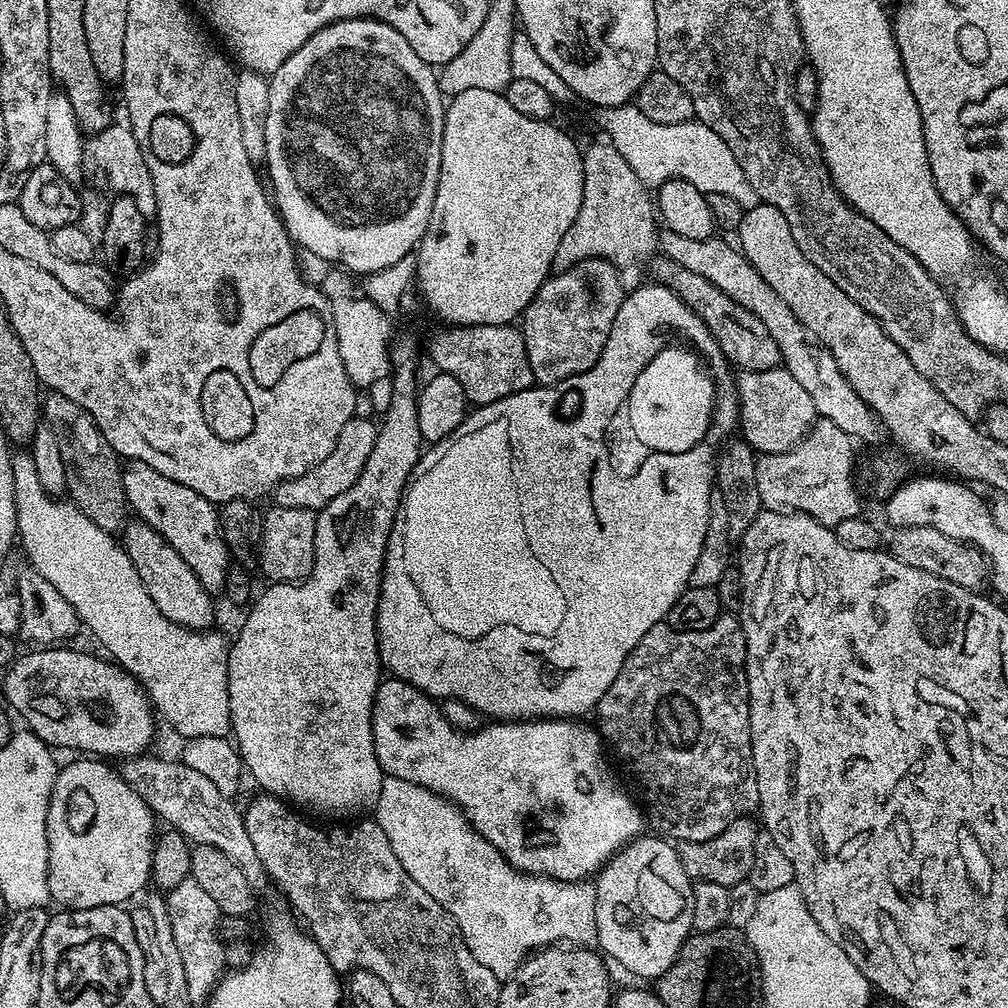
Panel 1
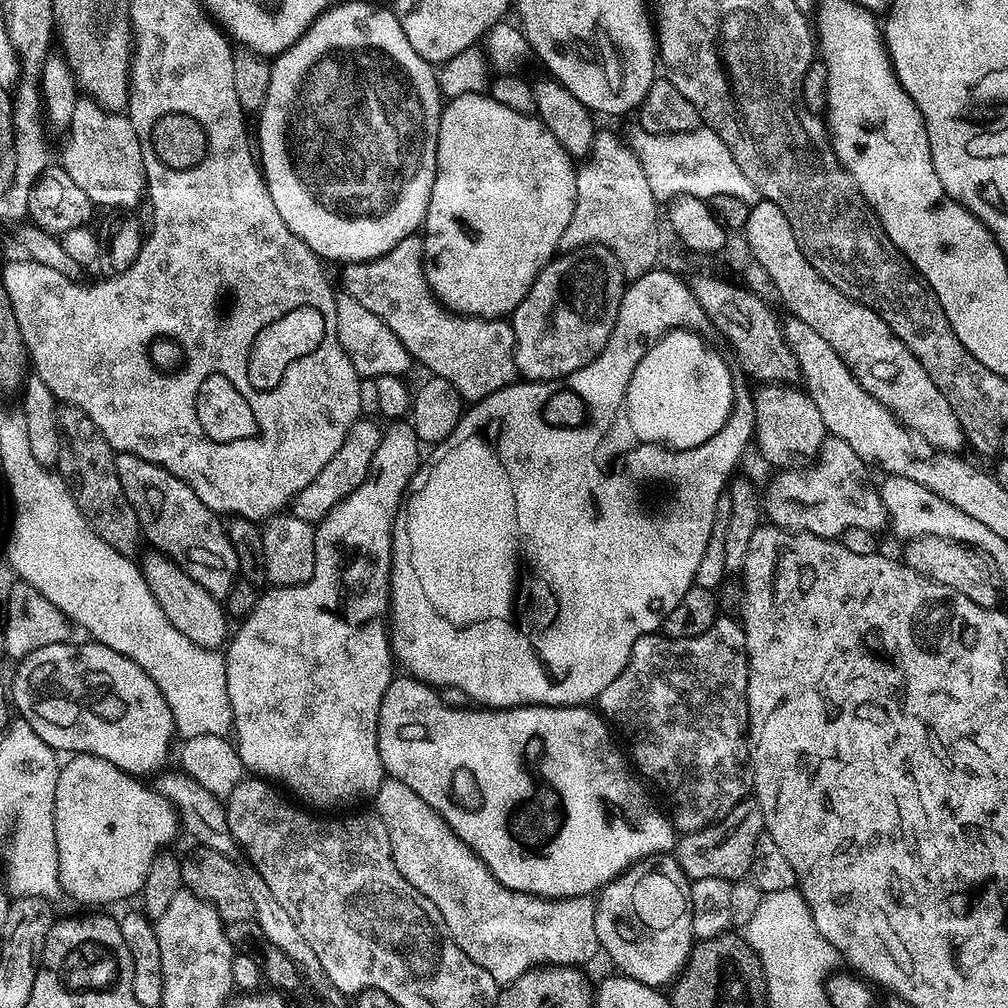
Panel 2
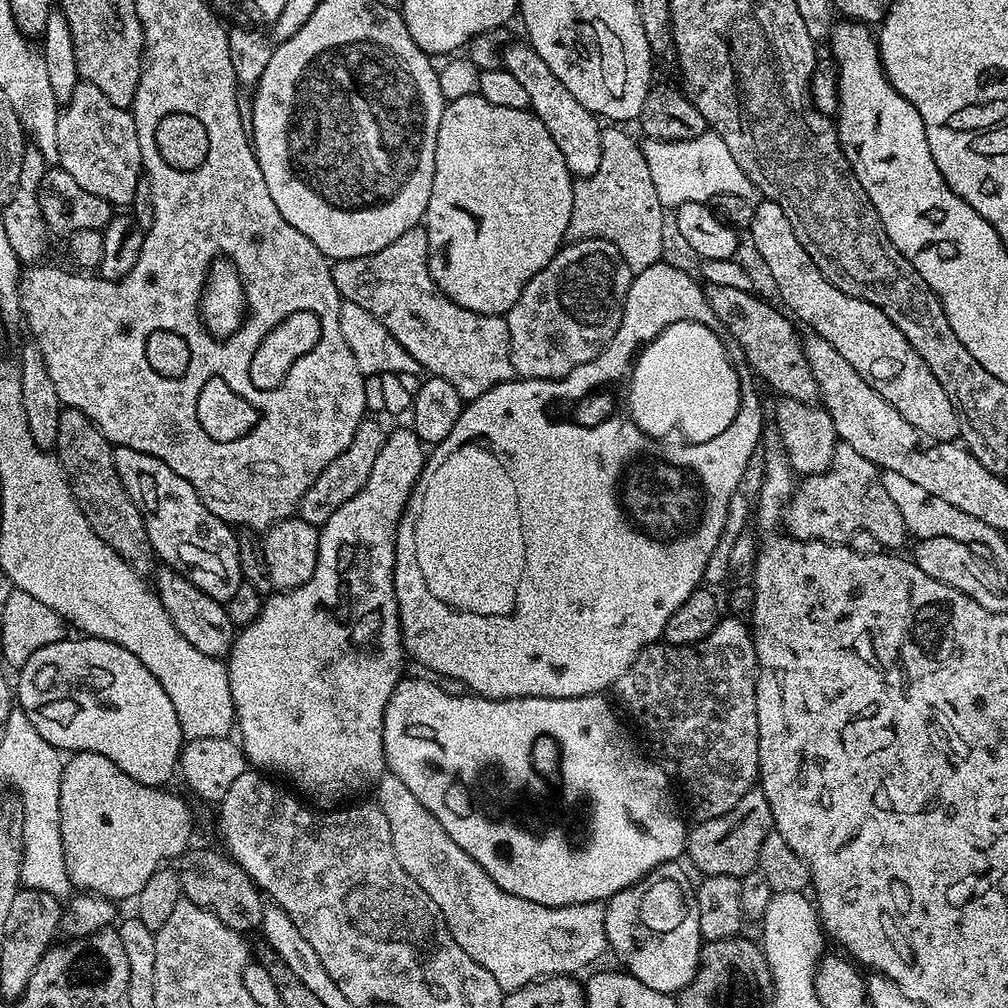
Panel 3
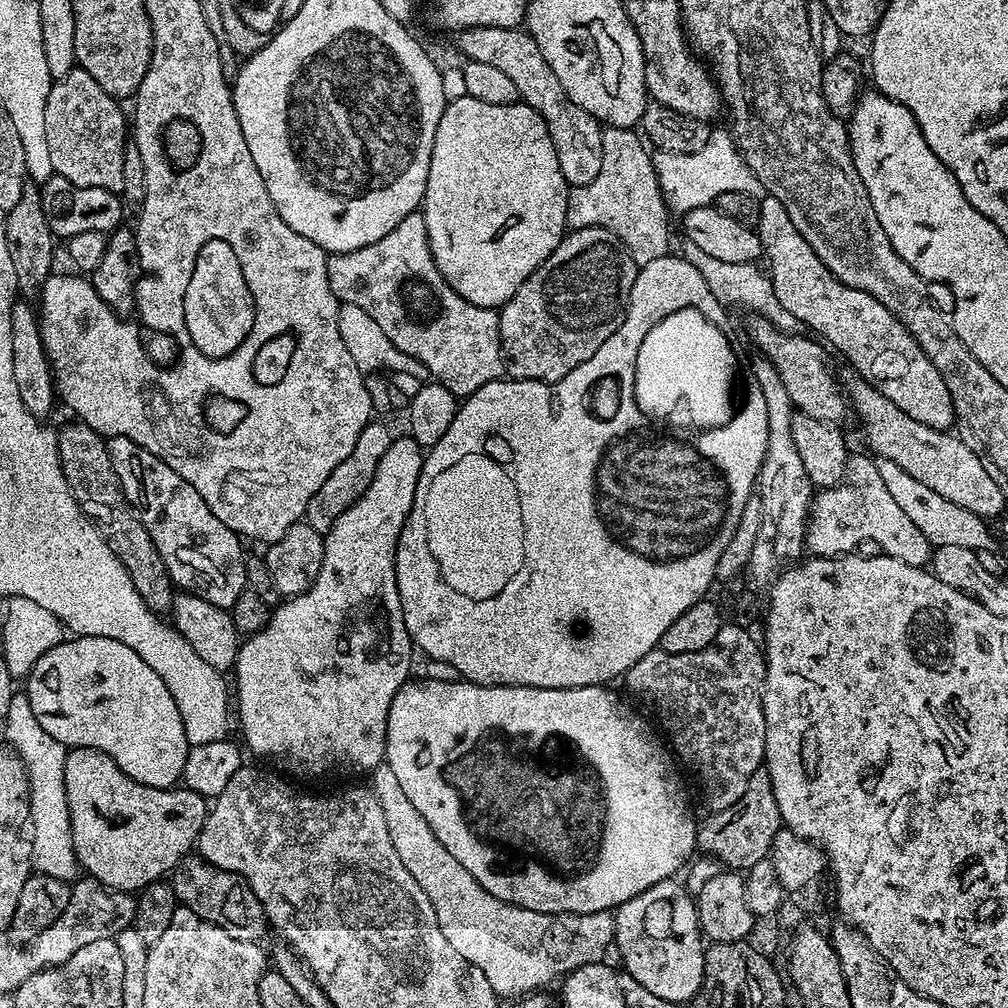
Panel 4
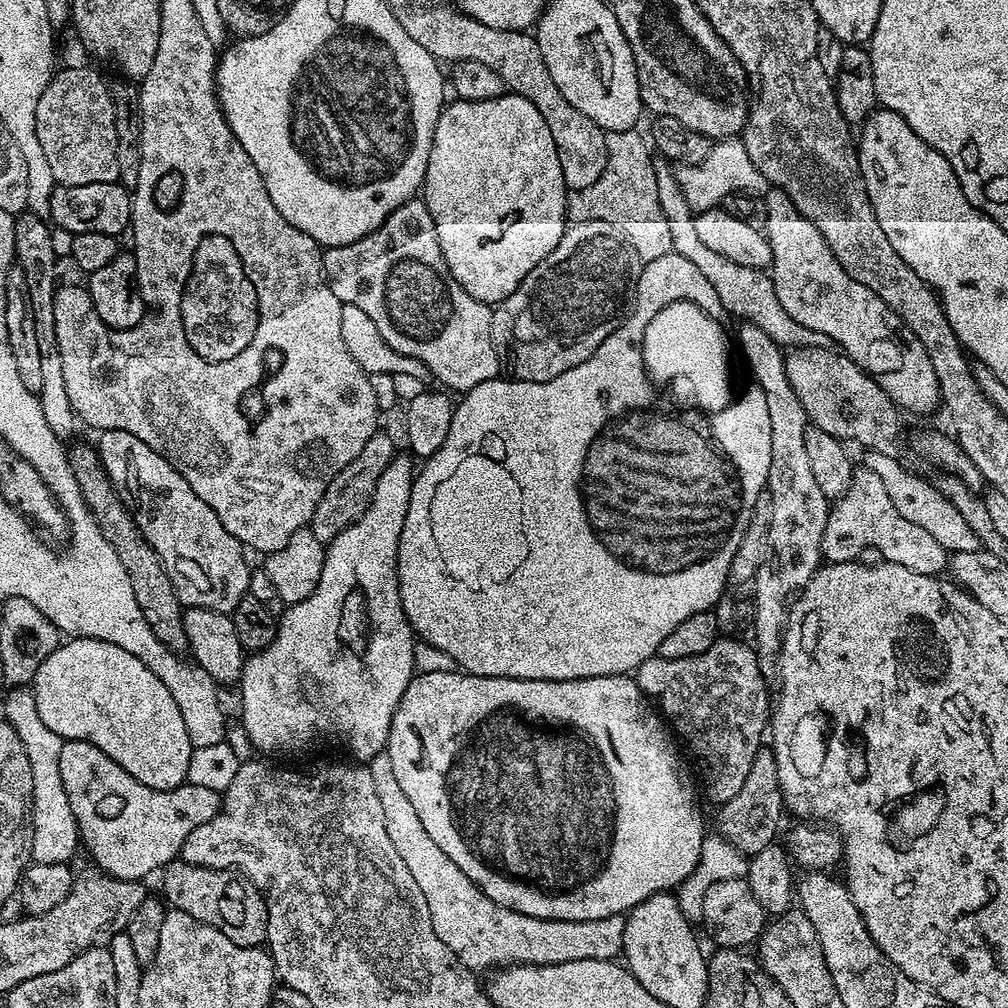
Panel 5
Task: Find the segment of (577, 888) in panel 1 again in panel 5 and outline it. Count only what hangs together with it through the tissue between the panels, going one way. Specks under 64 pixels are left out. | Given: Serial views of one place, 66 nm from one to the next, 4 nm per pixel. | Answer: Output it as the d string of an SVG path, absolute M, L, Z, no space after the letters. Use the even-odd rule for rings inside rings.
M386 754L373 756L370 761L372 777L374 778L374 794L378 794L378 802L382 802L382 818L386 822L386 834L390 834L390 842L394 850L406 862L406 870L418 882L422 894L426 898L426 906L430 906L430 922L434 922L434 934L450 946L450 950L466 967L473 970L480 968L495 969L497 966L511 966L513 964L561 964L562 962L582 962L583 960L616 960L624 950L624 916L611 916L605 920L543 920L530 918L526 914L518 914L506 906L498 906L446 854L442 854L430 834L422 827L422 821L414 806L410 806L410 798L402 794L398 782L394 778L394 766L390 766L390 758Z

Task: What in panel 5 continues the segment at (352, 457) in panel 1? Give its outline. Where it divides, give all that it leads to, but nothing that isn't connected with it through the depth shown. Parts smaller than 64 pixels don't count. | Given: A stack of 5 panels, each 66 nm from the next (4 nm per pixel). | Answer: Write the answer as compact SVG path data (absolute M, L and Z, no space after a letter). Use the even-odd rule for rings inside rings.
M377 430L370 438L370 442L366 442L362 454L358 454L354 462L347 464L332 479L330 486L326 486L326 494L318 498L318 506L314 506L310 527L318 542L327 546L334 538L338 538L338 534L342 534L342 530L346 530L362 516L374 498L374 486L378 486L378 478L382 478L382 470L390 466L390 462L396 455L398 455L398 448L395 442L384 433L384 430Z

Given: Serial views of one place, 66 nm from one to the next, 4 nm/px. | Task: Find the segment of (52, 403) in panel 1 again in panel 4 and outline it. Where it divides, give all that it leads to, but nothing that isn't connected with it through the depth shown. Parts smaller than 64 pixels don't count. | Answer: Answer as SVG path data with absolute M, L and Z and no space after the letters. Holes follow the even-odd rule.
M72 423L66 425L61 432L55 433L62 470L66 474L72 496L78 502L79 508L96 525L101 540L106 542L110 550L114 550L118 562L122 562L124 570L130 574L132 588L138 590L148 610L157 614L167 613L172 607L173 582L146 526L142 526L136 509L124 497L120 479L118 474L114 474L114 466L110 462L108 440L99 436L90 426Z

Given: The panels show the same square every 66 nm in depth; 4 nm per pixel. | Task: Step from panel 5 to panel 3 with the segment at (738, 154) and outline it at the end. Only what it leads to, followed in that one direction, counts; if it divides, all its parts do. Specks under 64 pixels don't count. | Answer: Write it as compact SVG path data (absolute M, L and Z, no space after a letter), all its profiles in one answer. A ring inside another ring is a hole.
M711 130L698 138L689 140L650 140L645 139L642 147L646 166L650 169L650 182L658 193L665 209L674 210L679 204L690 202L710 202L718 194L738 194L738 198L756 202L761 199L758 186L746 178L742 166L734 162L726 142L718 133Z

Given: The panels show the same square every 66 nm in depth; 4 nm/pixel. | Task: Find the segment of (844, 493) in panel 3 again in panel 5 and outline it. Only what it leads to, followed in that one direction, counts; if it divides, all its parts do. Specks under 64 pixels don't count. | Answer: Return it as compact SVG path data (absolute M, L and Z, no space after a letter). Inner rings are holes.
M860 466L853 471L850 490L831 505L826 530L822 532L823 559L833 564L856 562L866 546L882 550L887 563L906 566L906 570L914 570L914 574L940 576L950 564L950 554L938 546L929 532L922 530L922 526L914 526L914 522L906 522L906 518L898 514L894 502L890 502L890 494L886 494L882 478L878 478L874 470Z

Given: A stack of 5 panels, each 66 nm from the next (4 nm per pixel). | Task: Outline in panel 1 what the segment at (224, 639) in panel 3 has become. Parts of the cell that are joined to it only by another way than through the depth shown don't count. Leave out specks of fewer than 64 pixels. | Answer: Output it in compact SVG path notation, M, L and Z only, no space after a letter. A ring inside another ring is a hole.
M139 518L129 519L122 529L122 543L124 554L130 558L134 570L138 570L138 578L142 586L146 586L156 611L183 628L211 629L208 627L212 624L213 597L202 586L202 582L198 582L194 570L186 566L182 554L178 554L178 550L174 550L174 546L170 546L170 542L158 534L158 530Z

